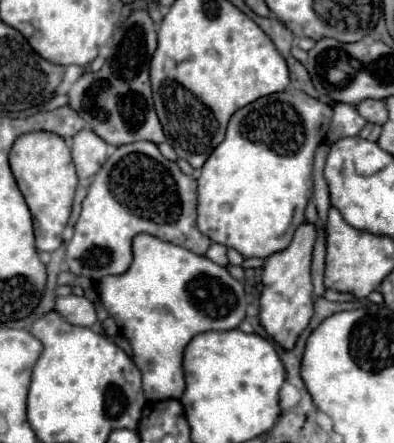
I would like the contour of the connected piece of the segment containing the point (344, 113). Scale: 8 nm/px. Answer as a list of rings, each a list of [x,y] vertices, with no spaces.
[[[335,103],[333,105],[333,121],[327,133],[327,141],[333,143],[341,137],[351,137],[351,135],[359,135],[359,131],[363,129],[363,125],[367,123],[353,105],[345,105],[345,103]]]

